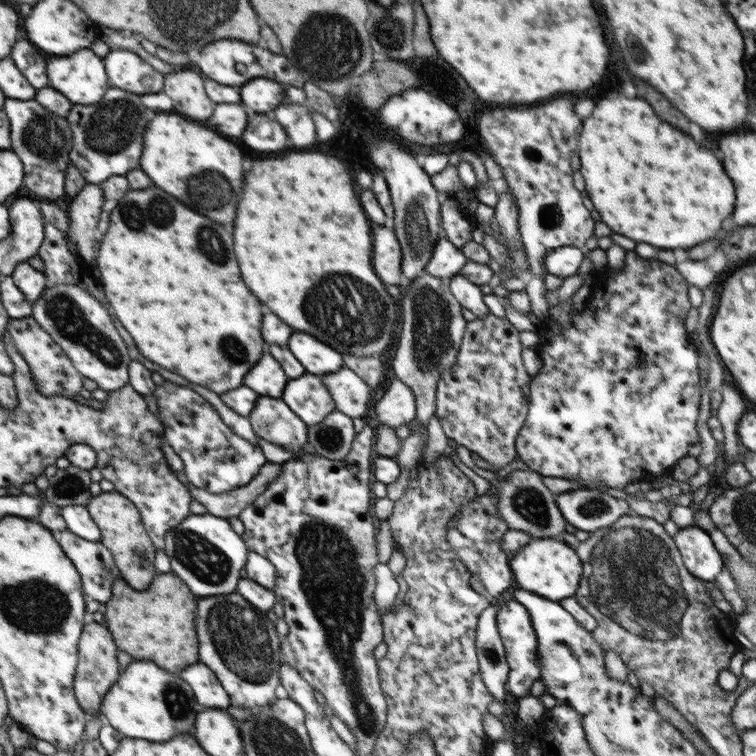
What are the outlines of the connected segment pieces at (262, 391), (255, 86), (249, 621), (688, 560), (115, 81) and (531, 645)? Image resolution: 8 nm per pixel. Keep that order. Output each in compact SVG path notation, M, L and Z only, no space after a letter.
M264 354L258 360L258 364L244 378L244 384L248 388L259 395L275 399L282 396L282 390L284 390L286 382L288 382L288 378L286 378L284 370L280 368L280 364L270 354Z
M268 78L249 80L239 90L242 104L257 113L273 112L287 98L284 84Z
M236 591L200 598L196 602L196 634L198 660L214 672L229 695L231 706L255 711L277 699L282 664L279 639L264 611L254 608Z
M686 526L673 539L690 574L704 581L716 580L724 567L723 555L705 530Z
M109 50L104 58L110 86L132 94L154 94L164 88L161 72L140 60L130 50Z
M501 600L499 603L498 612L496 612L496 625L498 632L502 637L502 643L509 665L509 676L507 679L507 692L513 694L518 699L530 694L530 689L534 682L540 679L540 672L537 662L537 636L530 613L520 601L516 600Z

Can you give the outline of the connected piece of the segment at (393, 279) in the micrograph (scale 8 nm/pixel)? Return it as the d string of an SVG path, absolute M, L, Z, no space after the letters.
M378 225L372 228L374 248L372 248L372 264L378 278L388 285L403 285L402 248L396 239L394 230Z

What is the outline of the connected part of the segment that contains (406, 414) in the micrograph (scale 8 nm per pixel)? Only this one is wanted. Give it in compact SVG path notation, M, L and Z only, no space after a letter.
M396 377L376 402L376 414L380 423L392 428L408 424L416 419L416 395Z

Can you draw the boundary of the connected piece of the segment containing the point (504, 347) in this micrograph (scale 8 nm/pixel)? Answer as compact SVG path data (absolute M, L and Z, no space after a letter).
M494 314L468 321L454 365L450 365L436 383L436 412L444 434L457 445L466 447L479 458L493 464L494 472L501 473L518 458L515 440L528 415L531 376L522 362L524 347L519 341L519 331L508 321Z

